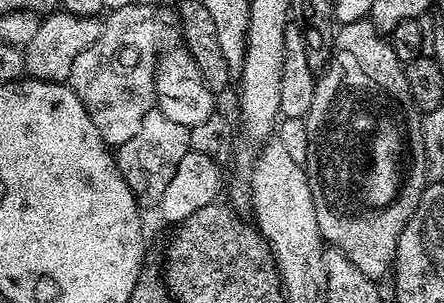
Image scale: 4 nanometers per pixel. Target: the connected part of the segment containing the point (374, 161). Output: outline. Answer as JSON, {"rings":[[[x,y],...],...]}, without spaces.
{"rings":[[[363,19],[362,21],[345,23],[336,31],[332,56],[323,71],[319,72],[316,88],[314,89],[314,101],[310,101],[310,109],[304,119],[306,136],[309,141],[309,152],[306,153],[303,166],[308,172],[310,193],[314,193],[314,213],[318,217],[320,237],[325,244],[331,245],[335,250],[342,252],[353,265],[358,269],[362,269],[362,273],[366,273],[366,277],[370,277],[374,281],[380,281],[380,278],[387,271],[389,274],[396,258],[396,250],[398,249],[398,241],[402,237],[402,229],[406,229],[410,217],[416,212],[416,206],[422,197],[428,179],[426,153],[422,145],[422,129],[420,128],[422,115],[411,99],[410,85],[407,84],[404,70],[405,64],[398,61],[391,42],[381,32],[377,31],[376,26],[371,21]]]}

